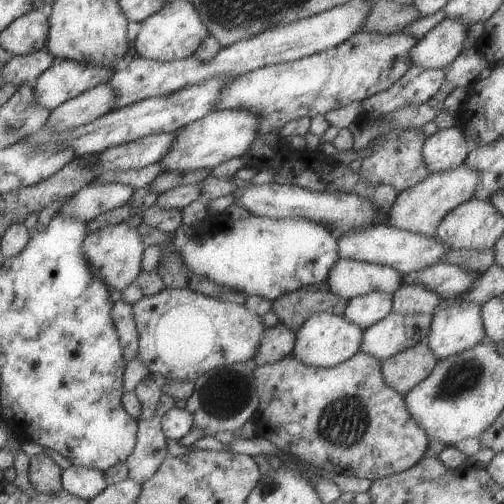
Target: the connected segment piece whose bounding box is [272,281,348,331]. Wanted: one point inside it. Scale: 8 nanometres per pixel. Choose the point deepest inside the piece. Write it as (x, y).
(292, 309)

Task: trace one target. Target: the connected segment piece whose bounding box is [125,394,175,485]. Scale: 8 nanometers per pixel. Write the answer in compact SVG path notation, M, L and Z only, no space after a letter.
M163 394L154 416L138 420L137 441L127 458L128 476L143 485L152 478L168 455L167 438L161 427L162 416L174 407L175 400Z

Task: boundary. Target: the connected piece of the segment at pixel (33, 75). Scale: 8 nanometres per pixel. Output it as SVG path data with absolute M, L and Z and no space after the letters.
M46 48L29 55L14 55L14 58L5 61L3 65L1 86L19 85L24 82L35 85L38 76L46 72L55 62L57 60Z

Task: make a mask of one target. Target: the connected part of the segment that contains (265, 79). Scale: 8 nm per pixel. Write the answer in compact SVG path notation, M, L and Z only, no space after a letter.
M356 32L338 46L298 60L266 65L228 82L214 110L250 110L260 116L258 134L280 132L287 122L304 116L314 118L352 102L361 102L390 88L411 67L408 50L417 39L408 34Z

